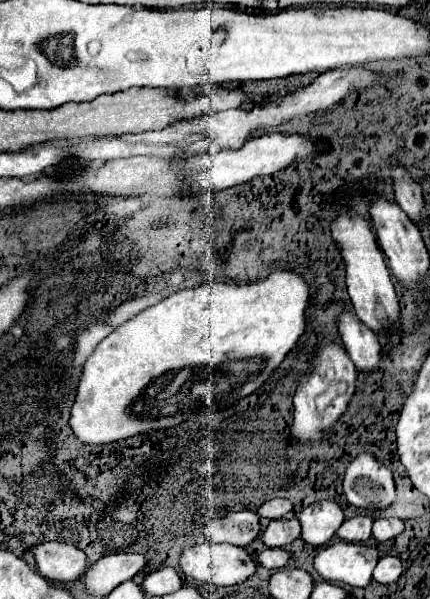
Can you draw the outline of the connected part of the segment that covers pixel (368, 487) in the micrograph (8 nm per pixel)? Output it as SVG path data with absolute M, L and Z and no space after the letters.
M362 451L344 473L344 495L360 509L384 509L396 497L392 473L372 453Z

